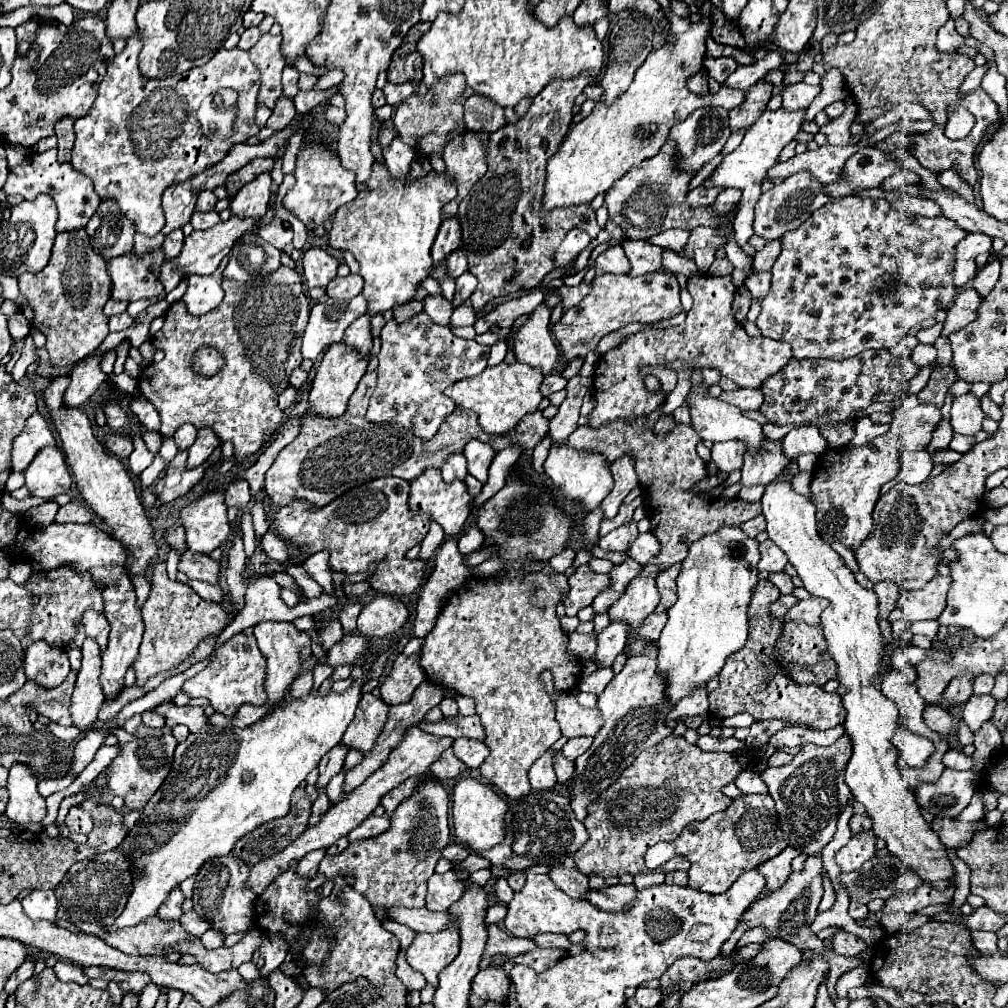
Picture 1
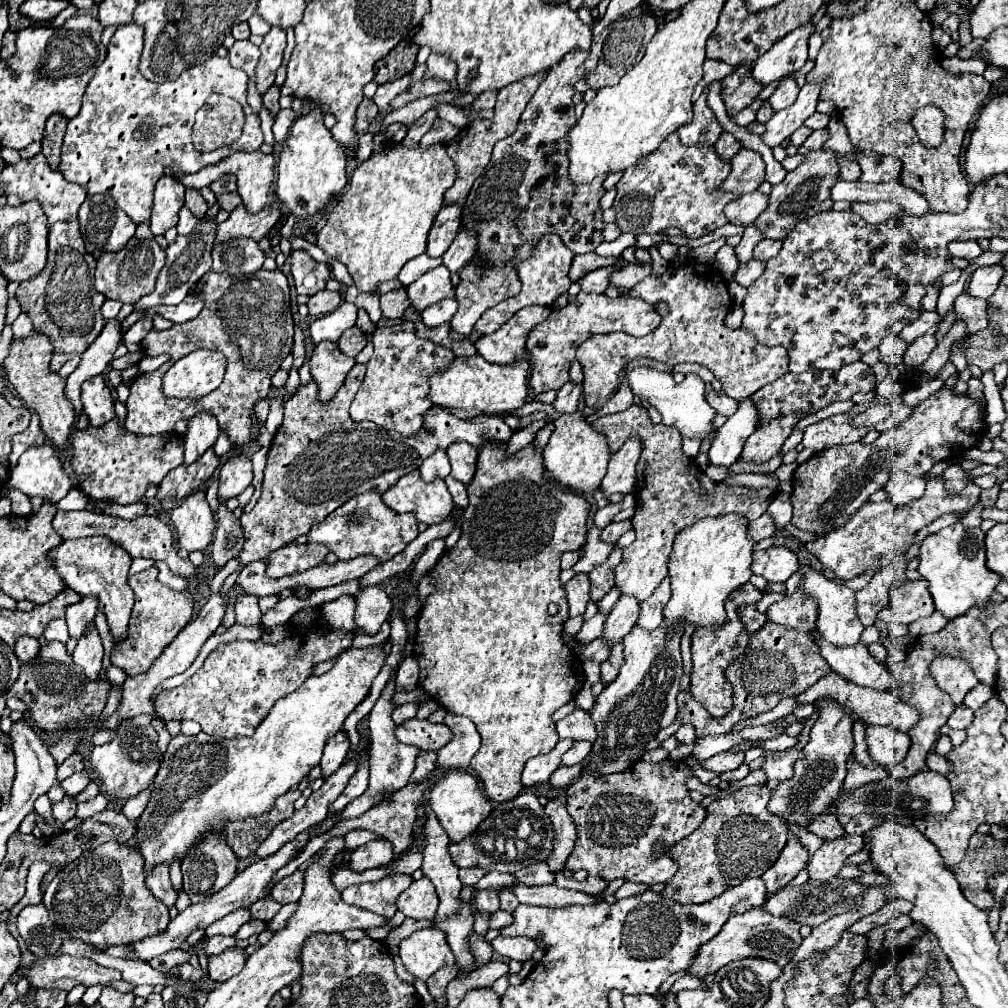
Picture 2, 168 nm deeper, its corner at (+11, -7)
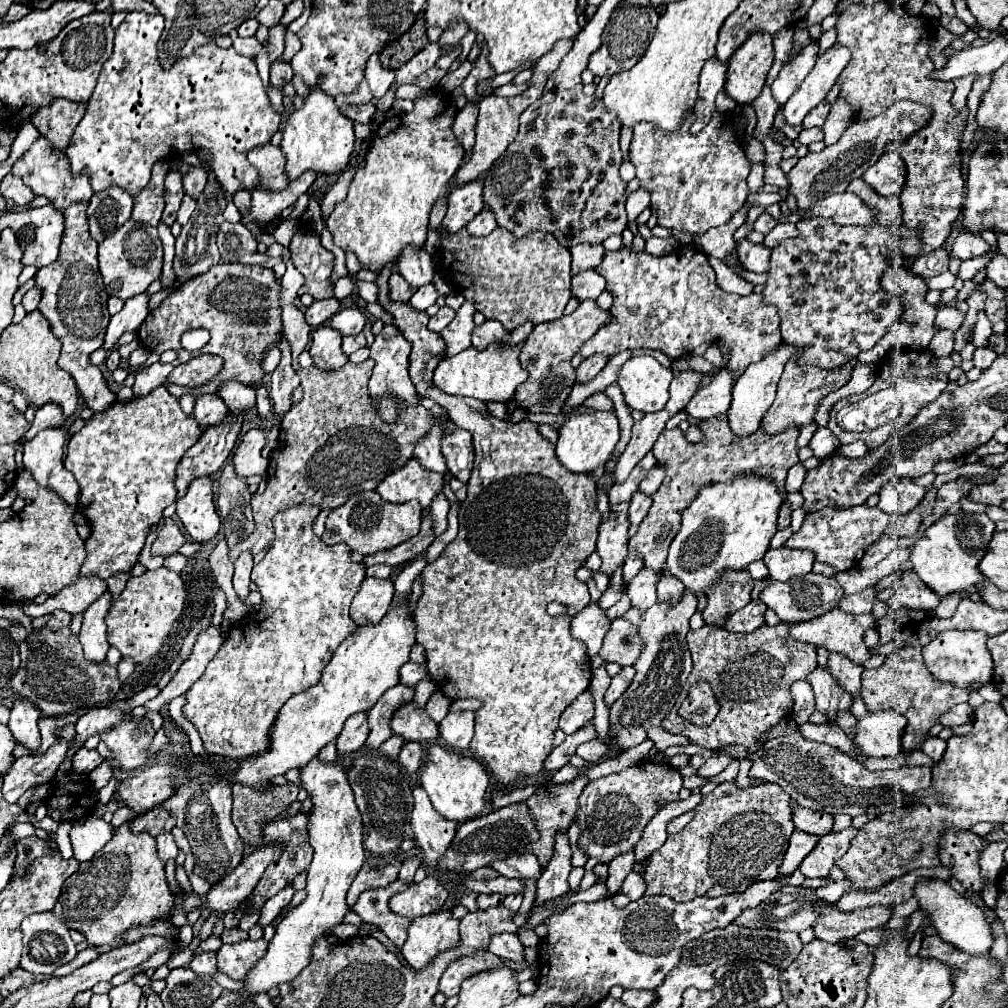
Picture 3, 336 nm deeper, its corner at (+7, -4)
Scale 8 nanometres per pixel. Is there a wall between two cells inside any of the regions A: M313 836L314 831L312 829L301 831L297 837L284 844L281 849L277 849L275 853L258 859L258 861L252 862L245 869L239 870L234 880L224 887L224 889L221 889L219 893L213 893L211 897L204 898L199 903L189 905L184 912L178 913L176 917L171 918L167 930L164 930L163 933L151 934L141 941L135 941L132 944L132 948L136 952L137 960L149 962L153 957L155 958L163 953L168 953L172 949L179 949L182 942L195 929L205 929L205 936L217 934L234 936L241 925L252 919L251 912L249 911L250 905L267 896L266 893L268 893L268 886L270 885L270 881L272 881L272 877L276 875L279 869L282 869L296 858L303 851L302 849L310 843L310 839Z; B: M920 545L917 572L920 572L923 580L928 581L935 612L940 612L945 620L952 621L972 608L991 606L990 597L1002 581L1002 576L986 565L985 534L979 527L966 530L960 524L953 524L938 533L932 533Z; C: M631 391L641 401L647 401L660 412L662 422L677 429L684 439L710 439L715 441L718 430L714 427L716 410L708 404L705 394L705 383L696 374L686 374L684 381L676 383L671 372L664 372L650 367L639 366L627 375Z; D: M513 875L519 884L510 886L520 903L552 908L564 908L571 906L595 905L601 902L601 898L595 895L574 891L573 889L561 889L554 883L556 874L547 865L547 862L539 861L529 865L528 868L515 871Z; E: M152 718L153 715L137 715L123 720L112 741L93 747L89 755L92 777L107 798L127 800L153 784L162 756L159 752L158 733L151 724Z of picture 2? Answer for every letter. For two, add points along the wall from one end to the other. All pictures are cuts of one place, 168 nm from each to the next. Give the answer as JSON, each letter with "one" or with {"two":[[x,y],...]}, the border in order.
{"A":{"two":[[248,910],[246,908],[236,908],[212,922],[206,929]]},"B":"one","C":"one","D":{"two":[[519,884],[523,883],[528,886],[553,884]]},"E":"one"}

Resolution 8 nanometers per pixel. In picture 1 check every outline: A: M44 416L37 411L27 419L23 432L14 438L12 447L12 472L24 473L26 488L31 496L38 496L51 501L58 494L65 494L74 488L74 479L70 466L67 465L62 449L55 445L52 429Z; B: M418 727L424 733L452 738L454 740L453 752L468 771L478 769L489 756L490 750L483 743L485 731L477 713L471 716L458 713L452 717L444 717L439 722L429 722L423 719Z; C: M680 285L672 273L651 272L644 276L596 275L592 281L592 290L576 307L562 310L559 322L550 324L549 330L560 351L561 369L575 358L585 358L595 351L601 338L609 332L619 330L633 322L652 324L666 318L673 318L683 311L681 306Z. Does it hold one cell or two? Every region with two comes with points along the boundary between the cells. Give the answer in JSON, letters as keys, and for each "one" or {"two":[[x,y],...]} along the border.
{"A":{"two":[[54,446],[47,445],[42,448],[23,470],[24,472]]},"B":{"two":[[482,740],[459,736],[454,741]]},"C":"one"}

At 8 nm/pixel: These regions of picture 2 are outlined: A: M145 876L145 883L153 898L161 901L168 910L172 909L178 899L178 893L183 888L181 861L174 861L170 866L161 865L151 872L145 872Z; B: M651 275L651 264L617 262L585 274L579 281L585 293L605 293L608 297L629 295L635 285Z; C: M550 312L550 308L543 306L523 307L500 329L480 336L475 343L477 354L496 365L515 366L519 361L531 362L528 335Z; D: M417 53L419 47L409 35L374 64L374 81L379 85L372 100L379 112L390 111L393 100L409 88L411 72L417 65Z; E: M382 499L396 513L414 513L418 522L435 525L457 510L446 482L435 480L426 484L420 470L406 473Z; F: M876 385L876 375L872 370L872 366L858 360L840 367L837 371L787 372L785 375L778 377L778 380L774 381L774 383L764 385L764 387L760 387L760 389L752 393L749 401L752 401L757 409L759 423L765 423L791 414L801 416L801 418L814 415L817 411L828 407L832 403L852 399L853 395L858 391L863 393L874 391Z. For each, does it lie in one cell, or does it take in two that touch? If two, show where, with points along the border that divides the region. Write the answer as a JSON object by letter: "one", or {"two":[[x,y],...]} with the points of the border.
{"A":{"two":[[169,866],[169,881],[178,892]]},"B":{"two":[[615,264],[618,270],[611,276],[605,292]]},"C":"one","D":{"two":[[410,74],[408,73],[395,80],[379,84]]},"E":"one","F":"one"}

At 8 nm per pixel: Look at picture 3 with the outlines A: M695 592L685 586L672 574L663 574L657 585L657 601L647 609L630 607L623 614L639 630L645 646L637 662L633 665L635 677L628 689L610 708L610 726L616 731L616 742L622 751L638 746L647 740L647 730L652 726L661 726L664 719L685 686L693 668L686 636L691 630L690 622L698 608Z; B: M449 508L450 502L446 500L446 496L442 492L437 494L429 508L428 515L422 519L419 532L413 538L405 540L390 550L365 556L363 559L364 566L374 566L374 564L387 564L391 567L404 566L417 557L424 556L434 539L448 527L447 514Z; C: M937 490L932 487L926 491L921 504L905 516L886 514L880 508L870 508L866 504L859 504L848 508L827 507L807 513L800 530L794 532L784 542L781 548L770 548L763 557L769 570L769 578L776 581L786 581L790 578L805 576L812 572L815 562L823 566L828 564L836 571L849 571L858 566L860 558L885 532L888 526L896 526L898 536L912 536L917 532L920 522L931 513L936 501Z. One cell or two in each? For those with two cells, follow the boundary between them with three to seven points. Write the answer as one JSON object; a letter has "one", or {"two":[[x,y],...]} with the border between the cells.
{"A":{"two":[[684,588],[683,592],[674,602],[669,600],[657,601]]},"B":{"two":[[429,512],[433,519],[433,533],[436,536]]},"C":{"two":[[784,547],[807,548],[814,554],[815,561]]}}

